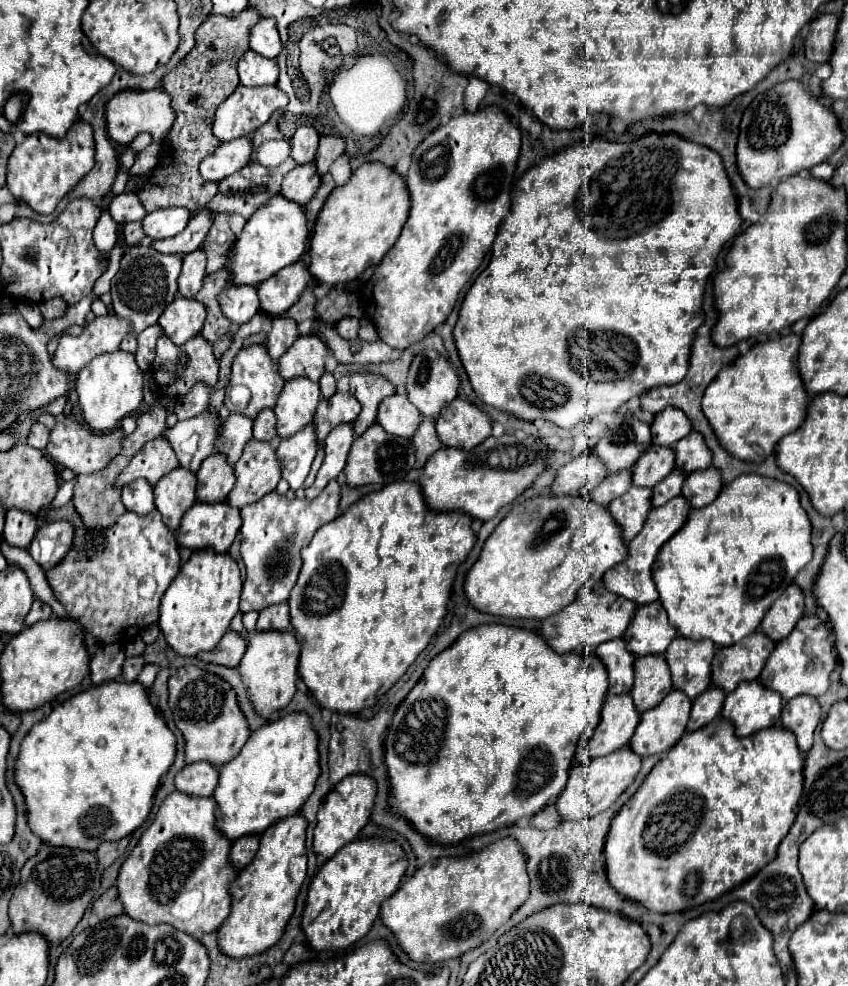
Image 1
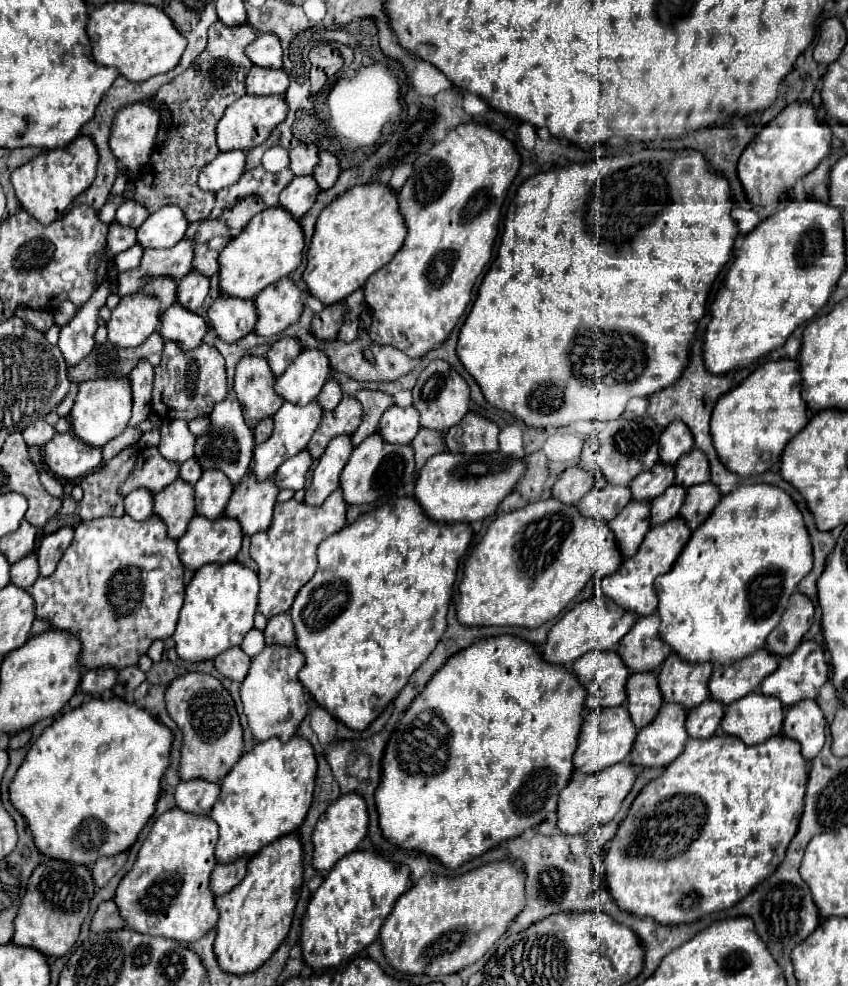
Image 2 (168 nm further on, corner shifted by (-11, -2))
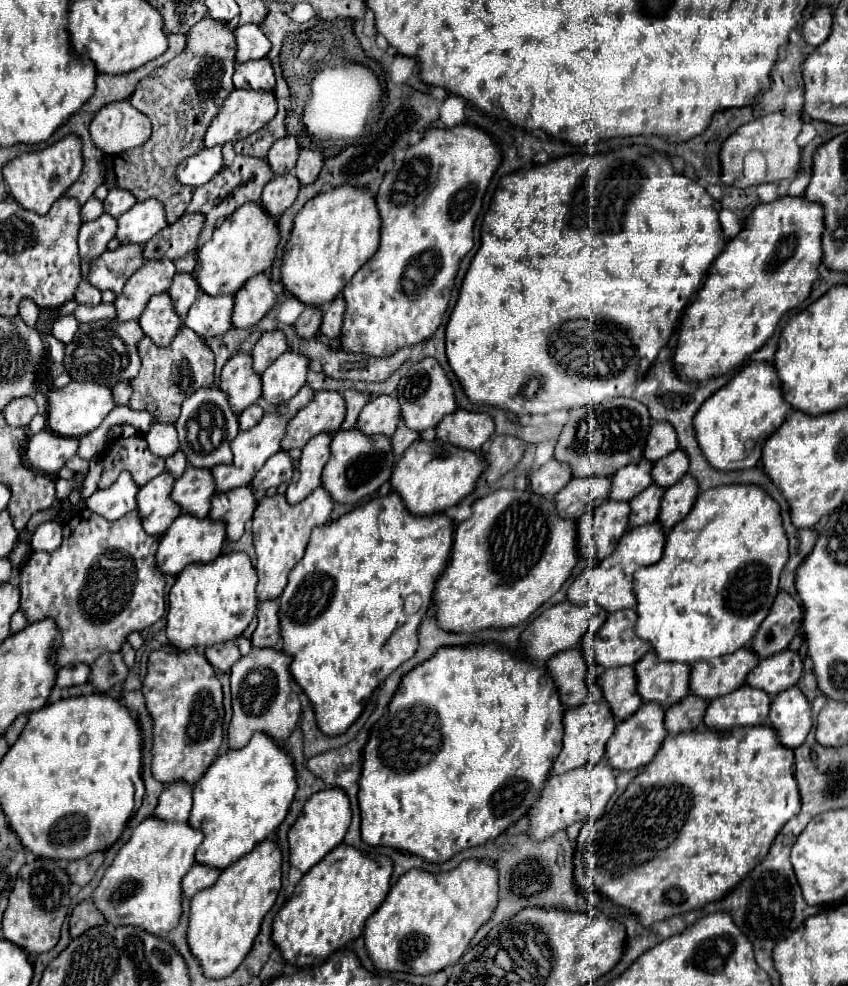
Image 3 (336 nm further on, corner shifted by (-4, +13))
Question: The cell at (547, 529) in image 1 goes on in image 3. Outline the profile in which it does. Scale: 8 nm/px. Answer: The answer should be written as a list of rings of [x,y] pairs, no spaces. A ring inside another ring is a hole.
[[[495,490],[471,506],[473,516],[455,530],[453,556],[437,580],[435,606],[437,622],[449,632],[475,632],[487,626],[507,628],[525,622],[543,602],[547,602],[571,576],[579,560],[577,520],[563,520],[555,512],[555,500],[531,490]]]

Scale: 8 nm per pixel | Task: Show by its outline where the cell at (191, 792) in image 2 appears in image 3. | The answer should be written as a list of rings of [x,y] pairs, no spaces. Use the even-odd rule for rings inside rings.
[[[179,780],[179,784],[167,784],[165,786],[153,814],[163,818],[163,820],[185,822],[191,814],[191,804],[193,804],[193,786],[183,784],[183,780]]]

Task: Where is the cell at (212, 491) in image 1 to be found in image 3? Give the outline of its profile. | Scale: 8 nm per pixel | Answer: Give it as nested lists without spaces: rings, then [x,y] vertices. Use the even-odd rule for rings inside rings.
[[[191,468],[175,482],[171,498],[181,506],[183,512],[197,518],[205,518],[211,510],[211,496],[215,494],[215,478],[209,468]]]

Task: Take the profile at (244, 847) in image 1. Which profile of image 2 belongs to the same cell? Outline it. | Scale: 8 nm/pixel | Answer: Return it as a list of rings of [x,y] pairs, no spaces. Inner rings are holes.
[[[238,859],[236,863],[230,865],[216,865],[212,875],[210,875],[210,891],[212,895],[224,895],[228,893],[232,887],[236,887],[242,877],[246,875],[246,863],[248,859]]]

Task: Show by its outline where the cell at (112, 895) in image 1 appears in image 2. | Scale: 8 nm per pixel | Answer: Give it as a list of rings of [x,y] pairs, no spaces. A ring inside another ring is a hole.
[[[104,901],[94,917],[92,917],[92,925],[90,925],[90,931],[92,933],[102,933],[102,931],[118,931],[122,929],[124,923],[122,923],[122,917],[118,915],[118,909],[114,907],[114,901]]]

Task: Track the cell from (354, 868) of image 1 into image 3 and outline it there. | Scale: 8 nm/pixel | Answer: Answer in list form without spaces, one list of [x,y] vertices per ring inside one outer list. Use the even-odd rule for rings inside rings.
[[[339,844],[335,850],[331,850],[319,864],[315,864],[315,868],[311,868],[311,872],[303,874],[303,878],[297,884],[289,902],[275,916],[273,942],[279,946],[283,958],[295,966],[309,966],[309,964],[325,960],[335,950],[343,948],[347,942],[359,938],[367,918],[385,900],[385,896],[391,888],[391,874],[393,874],[391,858],[383,858],[383,862],[377,862],[377,860],[367,858],[361,850],[357,850],[349,844]]]

